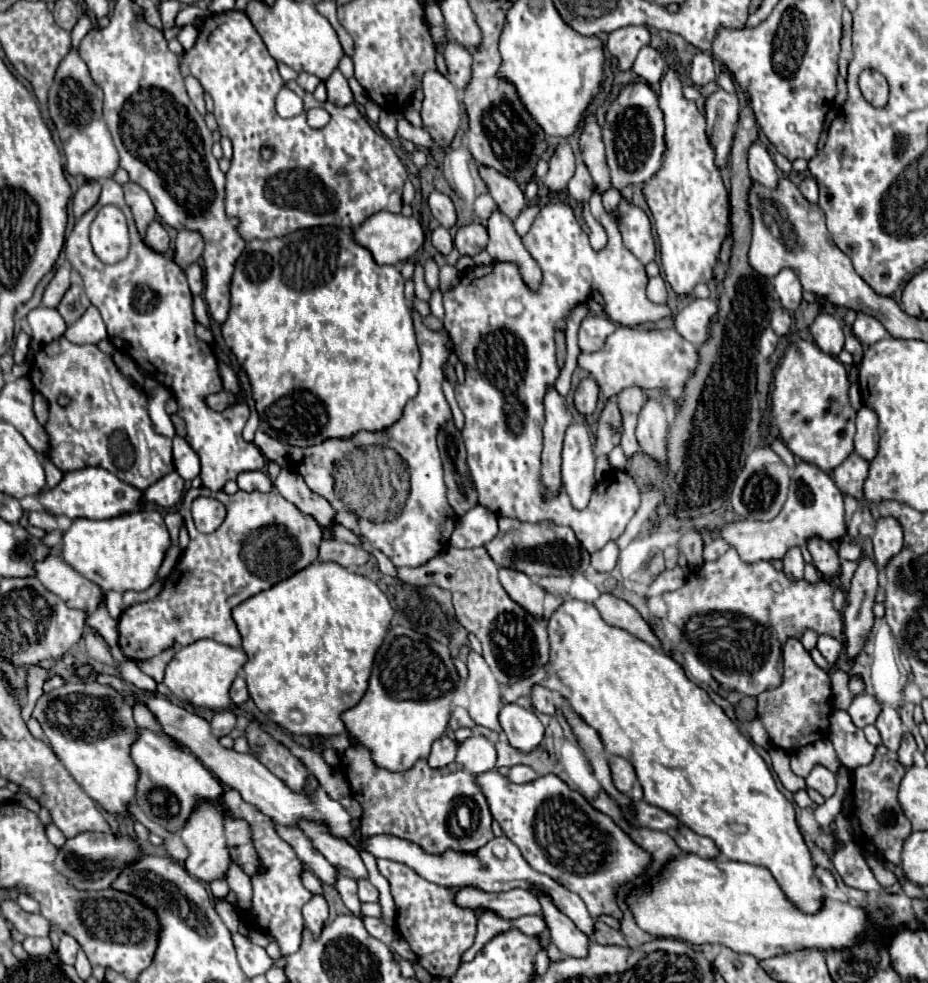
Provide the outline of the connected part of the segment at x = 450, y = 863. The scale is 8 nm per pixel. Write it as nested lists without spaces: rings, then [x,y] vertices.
[[[372,836],[370,842],[362,842],[362,846],[370,854],[374,854],[376,858],[388,858],[388,860],[408,864],[422,878],[426,878],[428,882],[440,884],[440,886],[480,886],[484,892],[504,892],[504,890],[512,890],[512,888],[526,888],[528,890],[528,888],[536,886],[536,888],[540,888],[540,890],[544,890],[544,892],[548,892],[552,896],[558,910],[564,912],[576,924],[576,928],[580,932],[584,932],[590,938],[594,936],[594,918],[586,910],[580,896],[566,890],[564,886],[560,886],[558,882],[548,878],[546,874],[534,872],[528,866],[528,862],[524,860],[524,856],[520,854],[520,850],[506,836],[490,840],[476,854],[462,854],[462,852],[448,850],[442,856],[432,856],[432,854],[422,852],[420,846],[410,844],[408,840],[402,840],[402,838],[396,838],[396,836]]]

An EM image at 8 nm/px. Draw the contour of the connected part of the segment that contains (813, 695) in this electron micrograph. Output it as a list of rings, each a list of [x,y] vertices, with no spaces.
[[[788,640],[784,644],[784,680],[778,688],[762,692],[756,698],[758,700],[756,710],[774,746],[792,752],[800,746],[820,740],[824,732],[830,728],[828,722],[828,714],[832,708],[830,696],[832,696],[830,676],[812,662],[810,654],[802,648],[800,640]]]

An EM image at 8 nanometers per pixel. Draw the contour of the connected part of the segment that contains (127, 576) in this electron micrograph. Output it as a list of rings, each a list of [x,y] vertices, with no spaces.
[[[156,508],[124,512],[108,520],[76,518],[62,536],[64,560],[102,590],[146,590],[154,580],[170,546],[164,518]]]

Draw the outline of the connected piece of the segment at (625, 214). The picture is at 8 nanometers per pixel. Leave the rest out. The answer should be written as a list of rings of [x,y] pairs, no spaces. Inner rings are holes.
[[[622,202],[620,204],[620,232],[624,246],[644,264],[652,262],[656,256],[656,244],[652,238],[652,226],[646,212],[634,204]]]

